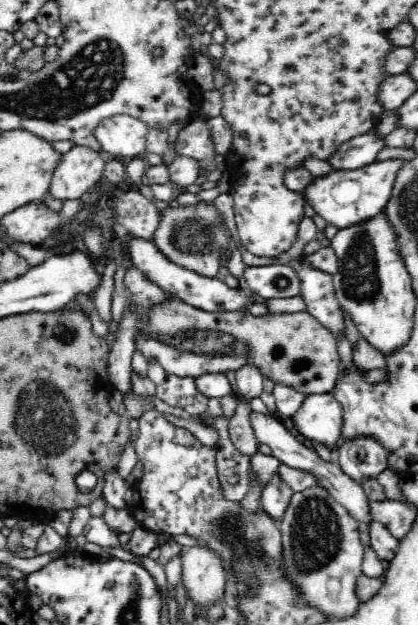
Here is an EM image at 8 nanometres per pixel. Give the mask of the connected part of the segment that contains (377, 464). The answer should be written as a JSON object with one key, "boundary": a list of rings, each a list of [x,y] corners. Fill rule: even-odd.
{"boundary":[[[359,436],[339,448],[340,469],[359,486],[387,470],[386,450],[378,442]]]}

